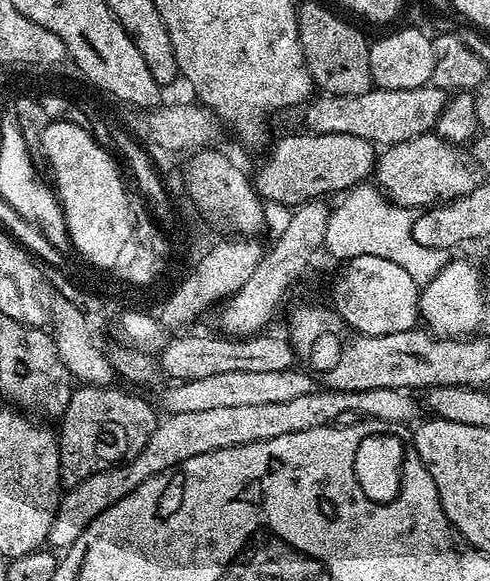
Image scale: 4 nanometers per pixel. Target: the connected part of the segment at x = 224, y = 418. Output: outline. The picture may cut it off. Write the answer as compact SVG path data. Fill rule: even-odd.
M375 387L371 391L355 391L354 393L338 393L336 391L314 391L308 393L307 395L299 395L296 399L291 399L291 403L263 403L262 405L253 405L253 406L240 406L240 407L218 407L214 409L208 409L207 411L183 411L182 413L171 413L165 416L162 416L157 422L155 431L151 435L151 439L147 439L147 447L143 447L143 451L139 451L139 455L135 455L131 458L128 463L118 464L112 469L104 469L99 471L95 475L91 475L87 479L83 479L83 483L78 485L68 486L62 492L61 502L57 508L57 514L55 519L52 521L51 531L49 532L48 544L55 549L66 549L72 546L79 535L83 533L90 526L90 524L95 520L99 519L99 515L103 515L103 511L107 511L107 507L111 507L115 503L119 503L119 499L123 499L123 495L131 495L131 491L135 491L135 487L139 487L139 483L143 483L147 479L151 479L155 475L159 475L163 471L167 471L171 467L175 467L179 463L183 463L187 459L191 459L195 455L207 455L211 451L219 451L223 447L239 447L240 445L246 445L247 443L259 443L260 441L266 441L267 439L279 439L279 435L291 435L292 433L298 433L299 431L311 431L312 429L318 429L324 425L332 425L333 420L342 413L342 411L355 411L362 419L368 419L370 422L373 421L382 421L382 426L391 427L387 425L405 425L408 421L416 422L417 417L417 405L419 409L419 401L415 398L416 396L410 395L404 389L392 389L391 387Z

